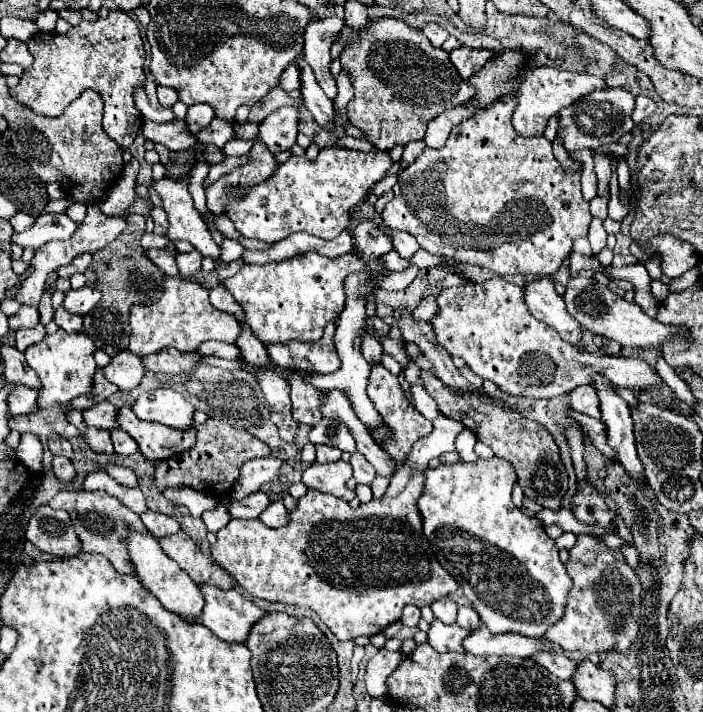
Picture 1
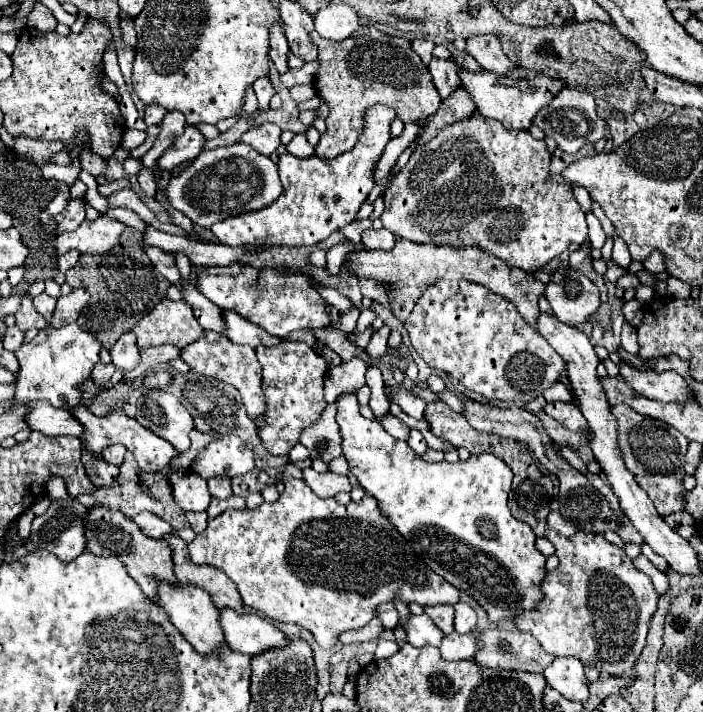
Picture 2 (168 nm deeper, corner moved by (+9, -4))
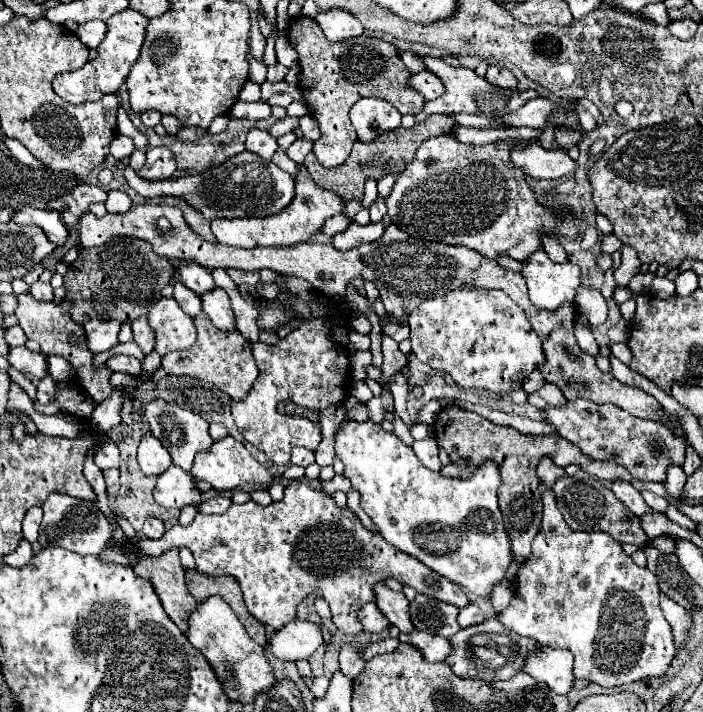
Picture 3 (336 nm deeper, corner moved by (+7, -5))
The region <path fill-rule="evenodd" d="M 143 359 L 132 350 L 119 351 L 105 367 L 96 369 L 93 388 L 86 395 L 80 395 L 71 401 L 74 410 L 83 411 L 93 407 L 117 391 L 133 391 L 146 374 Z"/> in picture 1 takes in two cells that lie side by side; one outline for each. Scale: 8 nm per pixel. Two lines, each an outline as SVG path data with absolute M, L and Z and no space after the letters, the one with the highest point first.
M129 348L119 351L105 367L102 367L102 371L105 378L122 392L133 391L146 374L143 359L133 354Z
M98 368L94 375L94 383L91 391L86 393L86 395L76 397L71 401L70 405L74 407L74 410L83 411L101 401L105 401L109 396L117 393L117 391L119 391L119 388L105 378L102 368Z

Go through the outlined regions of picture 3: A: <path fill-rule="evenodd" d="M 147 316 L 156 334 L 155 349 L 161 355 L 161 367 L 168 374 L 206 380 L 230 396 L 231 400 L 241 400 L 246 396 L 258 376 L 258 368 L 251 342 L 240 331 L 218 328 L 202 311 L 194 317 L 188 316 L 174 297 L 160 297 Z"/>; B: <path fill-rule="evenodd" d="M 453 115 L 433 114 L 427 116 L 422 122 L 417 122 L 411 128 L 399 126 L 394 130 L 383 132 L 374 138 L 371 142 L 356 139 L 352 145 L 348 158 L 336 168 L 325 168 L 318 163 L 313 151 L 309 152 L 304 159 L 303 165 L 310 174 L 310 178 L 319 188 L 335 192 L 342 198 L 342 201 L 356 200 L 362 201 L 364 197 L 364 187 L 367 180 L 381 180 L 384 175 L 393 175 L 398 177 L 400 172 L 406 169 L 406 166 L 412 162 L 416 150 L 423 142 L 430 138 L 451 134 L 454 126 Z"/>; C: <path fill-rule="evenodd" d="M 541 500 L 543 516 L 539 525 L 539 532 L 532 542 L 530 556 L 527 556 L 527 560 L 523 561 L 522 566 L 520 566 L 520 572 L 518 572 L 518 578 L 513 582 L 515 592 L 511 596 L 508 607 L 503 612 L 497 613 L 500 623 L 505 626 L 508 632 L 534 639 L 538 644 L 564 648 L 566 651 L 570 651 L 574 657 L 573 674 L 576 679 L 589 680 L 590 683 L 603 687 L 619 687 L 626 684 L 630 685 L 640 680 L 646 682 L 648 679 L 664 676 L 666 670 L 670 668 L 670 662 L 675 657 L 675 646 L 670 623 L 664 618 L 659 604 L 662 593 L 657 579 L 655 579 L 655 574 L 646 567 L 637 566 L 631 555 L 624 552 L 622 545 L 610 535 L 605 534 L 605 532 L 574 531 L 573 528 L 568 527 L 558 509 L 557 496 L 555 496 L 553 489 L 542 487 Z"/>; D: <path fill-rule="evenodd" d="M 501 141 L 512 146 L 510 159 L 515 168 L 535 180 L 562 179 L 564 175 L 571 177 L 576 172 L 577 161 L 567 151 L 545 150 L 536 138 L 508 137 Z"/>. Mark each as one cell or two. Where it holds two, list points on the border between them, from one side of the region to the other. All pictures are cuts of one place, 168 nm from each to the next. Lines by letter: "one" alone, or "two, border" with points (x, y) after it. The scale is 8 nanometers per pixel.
A: two, border (193, 317), (192, 321), (196, 337), (191, 345), (184, 349), (169, 351), (161, 356)
B: one
C: one
D: one

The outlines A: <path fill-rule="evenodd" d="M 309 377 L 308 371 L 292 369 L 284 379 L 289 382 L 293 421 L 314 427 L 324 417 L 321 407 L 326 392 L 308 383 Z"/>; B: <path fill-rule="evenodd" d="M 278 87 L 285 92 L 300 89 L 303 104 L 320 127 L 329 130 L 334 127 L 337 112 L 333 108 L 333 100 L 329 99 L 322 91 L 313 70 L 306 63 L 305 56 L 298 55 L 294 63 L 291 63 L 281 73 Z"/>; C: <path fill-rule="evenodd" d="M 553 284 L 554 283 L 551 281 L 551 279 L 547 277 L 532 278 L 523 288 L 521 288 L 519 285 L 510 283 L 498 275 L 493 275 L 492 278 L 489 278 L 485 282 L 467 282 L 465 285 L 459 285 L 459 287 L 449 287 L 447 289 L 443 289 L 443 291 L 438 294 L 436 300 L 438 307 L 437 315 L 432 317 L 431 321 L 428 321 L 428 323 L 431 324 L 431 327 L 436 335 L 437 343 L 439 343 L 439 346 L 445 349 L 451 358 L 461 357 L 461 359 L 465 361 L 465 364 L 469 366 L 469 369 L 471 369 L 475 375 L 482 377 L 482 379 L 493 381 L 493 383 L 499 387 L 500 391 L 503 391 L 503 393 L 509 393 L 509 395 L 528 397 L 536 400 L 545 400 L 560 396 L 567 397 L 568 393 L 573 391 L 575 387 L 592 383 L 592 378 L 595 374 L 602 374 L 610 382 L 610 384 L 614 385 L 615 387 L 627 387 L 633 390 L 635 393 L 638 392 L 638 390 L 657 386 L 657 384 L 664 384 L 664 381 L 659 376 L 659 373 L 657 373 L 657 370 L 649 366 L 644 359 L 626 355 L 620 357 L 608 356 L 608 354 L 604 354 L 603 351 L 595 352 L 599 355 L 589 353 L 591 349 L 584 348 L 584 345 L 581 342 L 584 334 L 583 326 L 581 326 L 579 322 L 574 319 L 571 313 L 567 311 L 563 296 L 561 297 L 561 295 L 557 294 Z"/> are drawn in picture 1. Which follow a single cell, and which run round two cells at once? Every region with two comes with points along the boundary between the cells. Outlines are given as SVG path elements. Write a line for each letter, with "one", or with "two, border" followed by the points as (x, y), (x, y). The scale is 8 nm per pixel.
A: one
B: two, border (295, 61), (299, 71), (300, 88)
C: two, border (523, 287), (523, 300), (527, 309), (537, 319), (550, 326), (563, 340), (583, 348)

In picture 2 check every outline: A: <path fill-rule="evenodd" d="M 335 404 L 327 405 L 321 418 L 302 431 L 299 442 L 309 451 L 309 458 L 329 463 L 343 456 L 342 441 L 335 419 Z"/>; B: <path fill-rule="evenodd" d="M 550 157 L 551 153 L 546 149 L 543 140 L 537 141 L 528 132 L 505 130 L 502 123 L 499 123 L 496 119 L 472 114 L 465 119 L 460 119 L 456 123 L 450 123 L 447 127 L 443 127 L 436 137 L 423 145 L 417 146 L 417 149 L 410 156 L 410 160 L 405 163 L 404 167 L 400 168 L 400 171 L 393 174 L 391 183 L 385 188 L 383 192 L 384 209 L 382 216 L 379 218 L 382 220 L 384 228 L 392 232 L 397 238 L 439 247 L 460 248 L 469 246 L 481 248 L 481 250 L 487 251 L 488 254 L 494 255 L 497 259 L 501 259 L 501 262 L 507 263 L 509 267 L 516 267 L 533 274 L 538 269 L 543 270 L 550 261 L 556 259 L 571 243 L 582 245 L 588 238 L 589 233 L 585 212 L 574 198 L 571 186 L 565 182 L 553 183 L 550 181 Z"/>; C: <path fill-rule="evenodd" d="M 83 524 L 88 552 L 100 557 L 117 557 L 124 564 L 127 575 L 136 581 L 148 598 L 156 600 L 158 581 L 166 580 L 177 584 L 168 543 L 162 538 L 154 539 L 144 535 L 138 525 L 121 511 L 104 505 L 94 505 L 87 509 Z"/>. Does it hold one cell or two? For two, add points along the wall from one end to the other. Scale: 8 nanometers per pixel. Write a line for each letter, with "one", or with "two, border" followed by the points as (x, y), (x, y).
A: one
B: one
C: one

